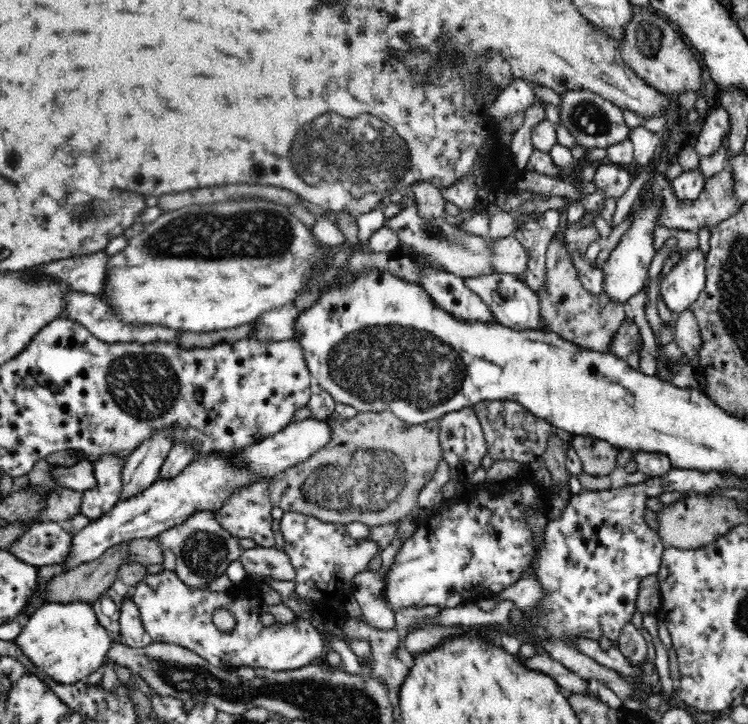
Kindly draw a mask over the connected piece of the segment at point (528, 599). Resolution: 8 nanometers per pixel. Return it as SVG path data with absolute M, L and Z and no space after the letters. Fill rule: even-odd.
M534 564L532 572L524 574L524 578L520 582L512 584L498 596L500 596L500 600L510 600L518 610L530 610L538 600L542 600L544 592L536 580L536 564Z

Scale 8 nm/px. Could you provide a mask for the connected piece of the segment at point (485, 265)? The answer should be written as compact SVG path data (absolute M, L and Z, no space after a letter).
M408 202L406 208L402 208L400 214L386 220L386 228L392 230L398 236L398 242L402 246L410 246L416 254L430 258L434 264L442 266L446 272L460 276L460 278L480 278L488 274L510 274L522 278L528 270L530 254L522 246L522 242L512 234L508 238L492 240L488 234L474 234L470 230L458 228L452 222L448 222L444 216L440 218L424 218L418 212L418 206Z

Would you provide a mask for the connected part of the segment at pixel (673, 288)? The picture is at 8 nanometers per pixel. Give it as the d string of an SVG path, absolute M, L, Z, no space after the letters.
M696 246L686 250L680 256L680 262L674 264L674 268L666 276L662 276L660 294L674 314L688 310L688 306L698 300L700 292L704 292L706 262L708 258L700 250L700 246Z

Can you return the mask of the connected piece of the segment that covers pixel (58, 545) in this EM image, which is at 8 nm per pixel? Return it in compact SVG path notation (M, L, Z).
M48 522L32 526L32 530L20 536L20 540L8 550L16 554L20 560L42 568L68 562L72 546L74 546L74 536L68 534L66 526L62 522L60 524Z

